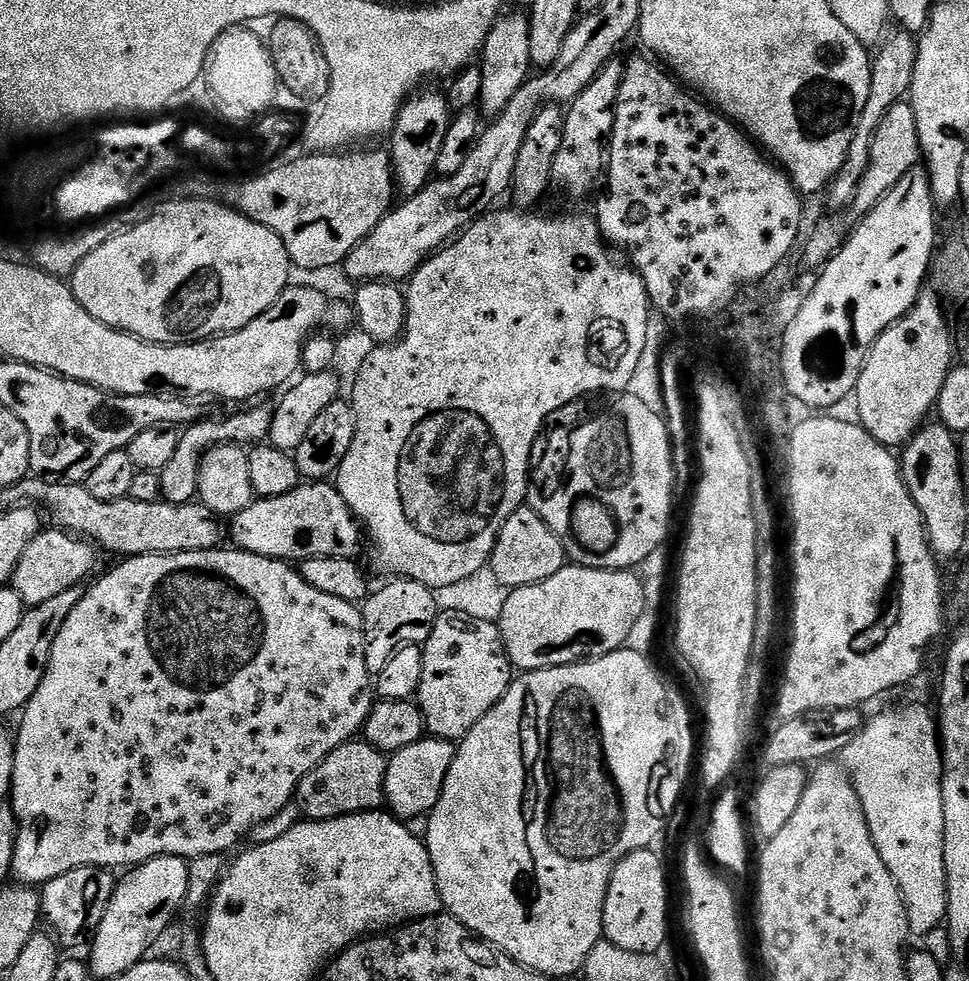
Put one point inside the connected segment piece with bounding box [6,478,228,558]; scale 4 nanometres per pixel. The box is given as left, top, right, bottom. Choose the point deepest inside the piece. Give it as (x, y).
(129, 528)

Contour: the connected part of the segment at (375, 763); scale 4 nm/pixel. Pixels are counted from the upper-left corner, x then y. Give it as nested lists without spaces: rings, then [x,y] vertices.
[[[359,739],[349,740],[338,746],[338,750],[330,753],[322,763],[314,766],[306,778],[296,788],[294,797],[301,813],[310,820],[329,820],[339,816],[349,816],[355,812],[375,812],[384,804],[384,787],[386,786],[386,772],[388,770],[388,756],[367,742]]]

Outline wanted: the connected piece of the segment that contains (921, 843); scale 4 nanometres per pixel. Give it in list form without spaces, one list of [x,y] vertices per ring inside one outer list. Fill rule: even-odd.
[[[908,704],[905,708],[892,708],[889,712],[878,713],[839,752],[838,760],[862,802],[874,846],[878,854],[882,854],[886,870],[890,870],[894,882],[898,882],[908,915],[908,931],[913,937],[923,938],[945,923],[946,914],[946,866],[942,854],[942,758],[933,709],[929,705],[927,708],[924,704]]]

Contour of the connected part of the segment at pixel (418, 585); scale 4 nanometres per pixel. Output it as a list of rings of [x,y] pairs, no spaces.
[[[396,578],[385,588],[371,593],[363,601],[364,633],[366,634],[366,666],[375,674],[390,662],[390,658],[399,648],[408,644],[424,645],[430,638],[430,630],[434,630],[436,617],[441,609],[435,602],[433,589],[427,588],[421,580]]]

